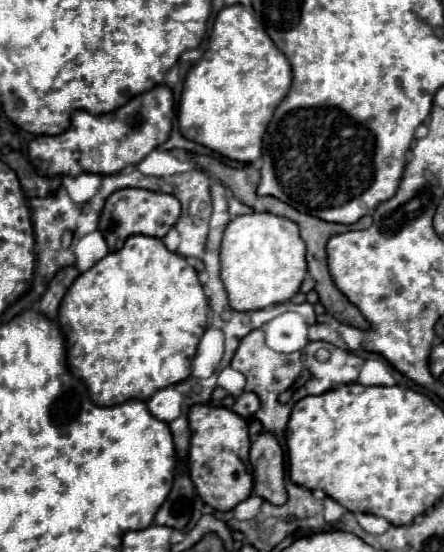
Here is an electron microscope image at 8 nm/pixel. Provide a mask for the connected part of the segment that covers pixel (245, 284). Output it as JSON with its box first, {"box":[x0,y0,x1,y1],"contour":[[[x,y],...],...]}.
{"box":[222,213,306,311],"contour":[[[250,213],[232,219],[224,231],[222,251],[222,283],[228,291],[228,301],[236,311],[254,311],[268,305],[292,299],[306,277],[306,243],[300,237],[298,225],[272,215]]]}

